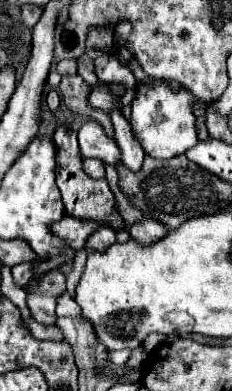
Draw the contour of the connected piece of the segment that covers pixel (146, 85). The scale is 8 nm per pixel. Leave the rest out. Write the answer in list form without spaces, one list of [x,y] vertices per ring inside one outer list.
[[[131,54],[131,60],[127,62],[129,70],[137,78],[135,86],[135,98],[131,102],[131,128],[141,138],[141,146],[145,154],[153,158],[171,158],[175,154],[183,154],[185,150],[193,148],[197,144],[197,116],[193,114],[193,92],[189,88],[173,88],[163,80],[151,78],[143,72],[137,58]]]

